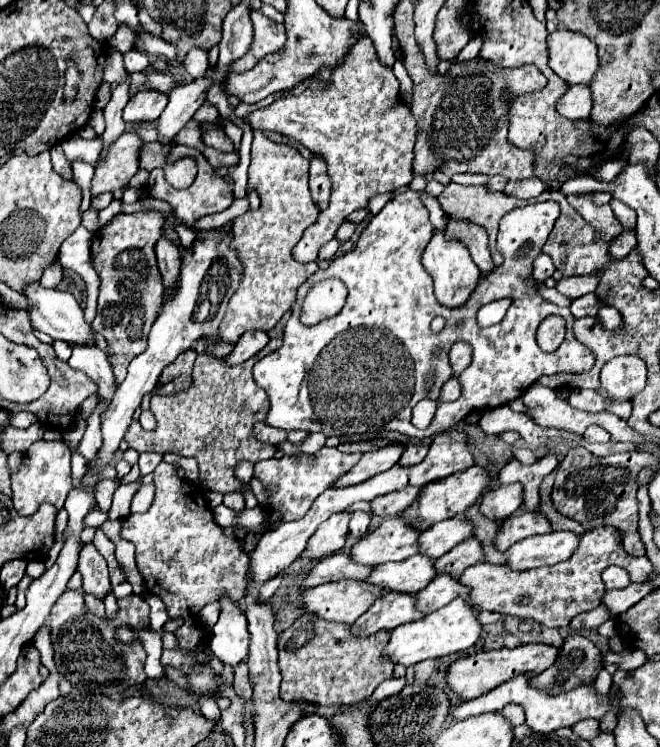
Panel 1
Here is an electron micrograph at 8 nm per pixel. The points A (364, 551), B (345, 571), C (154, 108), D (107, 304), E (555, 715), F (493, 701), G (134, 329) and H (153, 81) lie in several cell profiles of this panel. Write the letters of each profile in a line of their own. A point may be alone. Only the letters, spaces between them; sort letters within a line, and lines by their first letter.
A
B
C
D G
E F
H

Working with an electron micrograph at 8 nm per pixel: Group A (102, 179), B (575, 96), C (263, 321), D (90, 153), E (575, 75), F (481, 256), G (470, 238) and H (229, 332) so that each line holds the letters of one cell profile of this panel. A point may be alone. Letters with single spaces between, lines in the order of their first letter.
A
B
C H
D
E
F G

